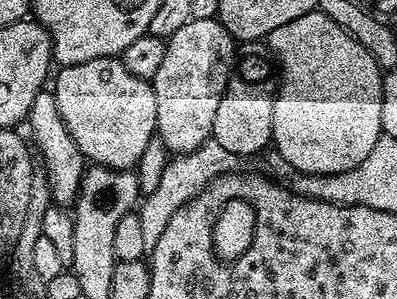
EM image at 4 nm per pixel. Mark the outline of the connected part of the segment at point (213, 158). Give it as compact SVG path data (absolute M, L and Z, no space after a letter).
M212 139L203 142L195 151L174 156L159 179L159 187L155 187L155 191L140 202L139 216L143 223L143 239L147 239L147 243L152 247L159 235L163 235L163 227L167 227L171 215L175 215L179 207L186 205L191 198L198 197L209 186L209 182L216 181L226 173L234 172L238 165L238 157L231 151L219 147L219 143Z

